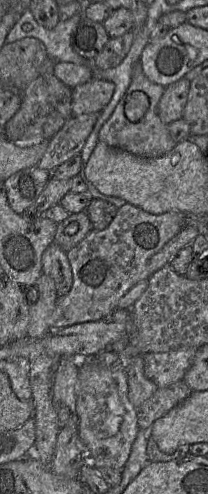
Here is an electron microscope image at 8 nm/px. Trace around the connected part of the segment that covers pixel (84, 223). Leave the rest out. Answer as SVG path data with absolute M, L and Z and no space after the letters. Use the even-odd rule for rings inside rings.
M85 211L69 214L66 219L57 224L54 243L68 252L91 230L92 224Z

